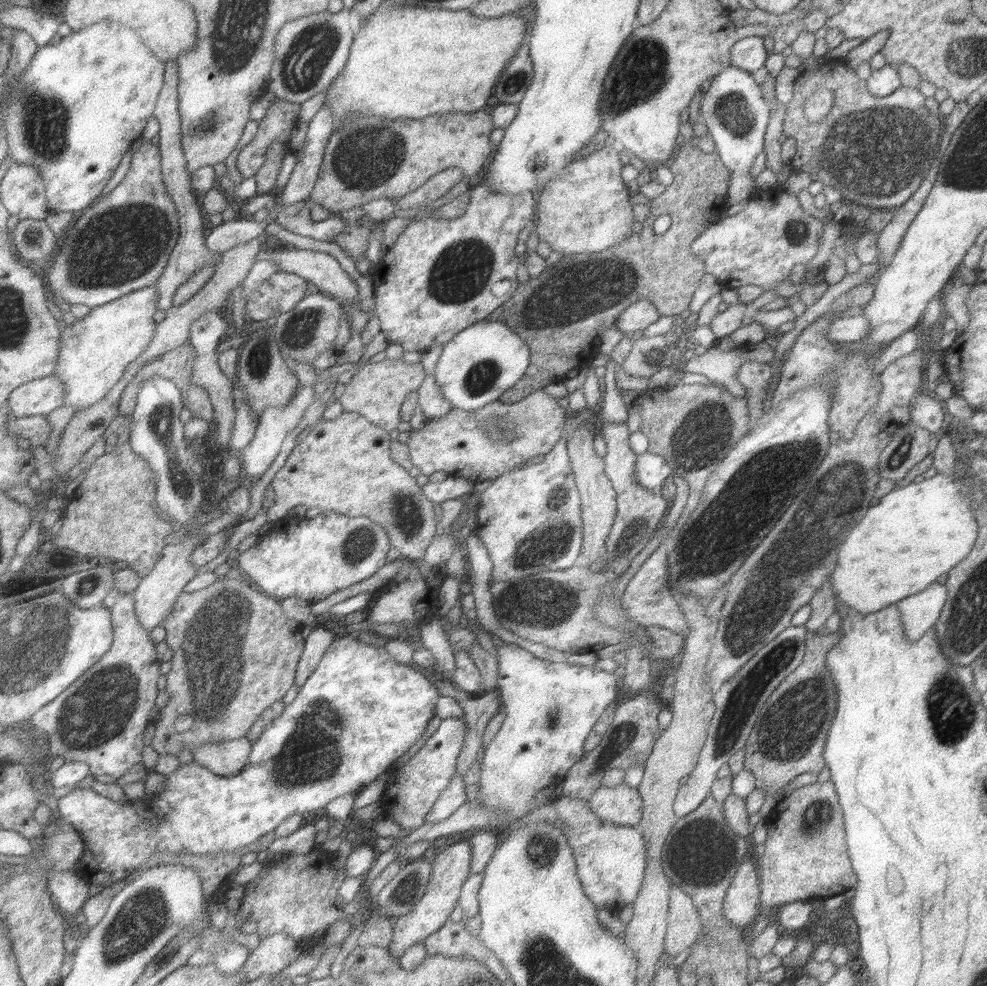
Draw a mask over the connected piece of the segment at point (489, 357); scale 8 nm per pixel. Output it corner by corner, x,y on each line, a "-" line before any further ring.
479,322
465,328
451,344
445,346
445,354
433,372
437,384
443,388
447,400
453,402
457,410
479,410
487,404
501,400
511,388
525,378
533,364
533,350
527,342
511,330
505,322

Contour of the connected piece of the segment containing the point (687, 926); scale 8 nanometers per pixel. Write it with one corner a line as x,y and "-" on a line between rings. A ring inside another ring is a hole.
671,882
671,900
669,900
669,920
665,936
665,952
679,960
693,946
701,934
701,924
693,900

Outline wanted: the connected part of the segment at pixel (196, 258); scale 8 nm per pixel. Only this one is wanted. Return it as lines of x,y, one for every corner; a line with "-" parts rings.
169,62
165,64
165,88
161,92
157,110
155,110
155,118
161,126
159,130
159,146
163,148
163,174
165,174
165,182
167,188
171,192
171,196
175,198
179,212
183,216
181,220
181,240
171,256
171,262
167,266
167,272
163,274
163,278
159,280
159,284
155,284
159,288
159,312
161,316
165,316
171,308
175,308
175,294
177,290
189,282
189,278
193,278
199,270
203,268
211,268
217,266
223,260
223,254
213,254
209,250
207,244
207,228
205,228
205,210
203,206
197,204
195,198
195,188
193,188
193,176
191,176
191,166
187,160
187,150
183,146
183,114
181,114
181,64
179,62

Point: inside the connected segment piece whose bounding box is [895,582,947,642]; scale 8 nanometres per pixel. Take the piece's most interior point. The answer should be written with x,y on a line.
919,612

